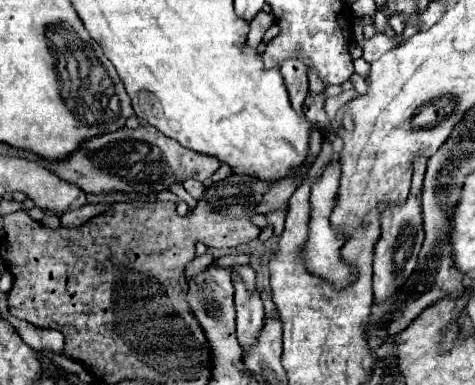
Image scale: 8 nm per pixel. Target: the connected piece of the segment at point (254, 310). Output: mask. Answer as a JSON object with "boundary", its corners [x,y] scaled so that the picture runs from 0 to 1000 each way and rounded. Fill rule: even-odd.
{"boundary":[[[501,730],[493,745],[497,745],[493,777],[497,777],[497,808],[501,808],[497,875],[514,917],[522,917],[539,896],[543,870],[556,849],[556,797],[547,782],[543,751],[539,761],[522,761],[509,730]]]}

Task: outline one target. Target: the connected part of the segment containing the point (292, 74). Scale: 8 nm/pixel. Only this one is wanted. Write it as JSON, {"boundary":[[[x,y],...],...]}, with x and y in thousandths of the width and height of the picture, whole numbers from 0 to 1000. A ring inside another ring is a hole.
{"boundary":[[[598,158],[589,190],[598,200],[619,288],[640,299],[640,257],[648,252],[648,200],[640,190],[640,169],[632,158]]]}

